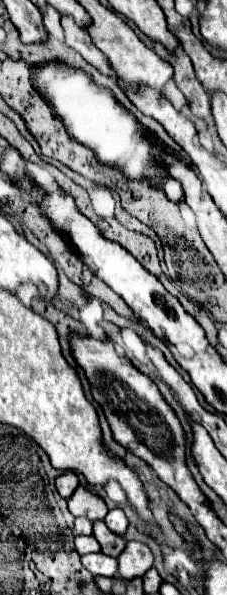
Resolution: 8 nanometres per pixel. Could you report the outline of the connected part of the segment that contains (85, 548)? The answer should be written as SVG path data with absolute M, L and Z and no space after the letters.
M78 535L76 539L76 551L80 555L86 555L86 553L98 553L100 551L100 545L94 537L84 537L84 535Z

